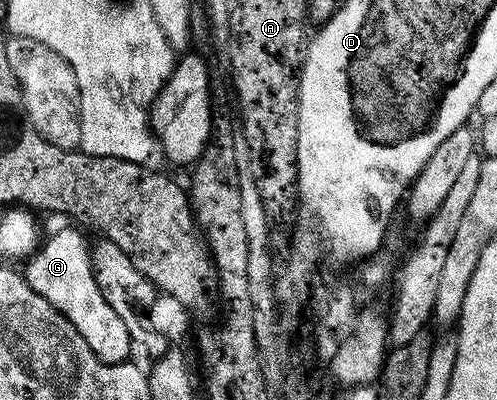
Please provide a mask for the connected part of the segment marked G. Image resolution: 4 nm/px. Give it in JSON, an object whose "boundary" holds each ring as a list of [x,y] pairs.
{"boundary":[[[71,227],[45,238],[30,254],[25,265],[24,279],[28,287],[44,295],[44,299],[48,299],[48,303],[52,303],[56,311],[70,320],[72,327],[76,327],[76,331],[84,335],[84,343],[92,347],[101,361],[109,365],[120,365],[129,358],[128,330],[100,293],[96,279],[93,278],[91,246],[77,233],[77,228]]]}

